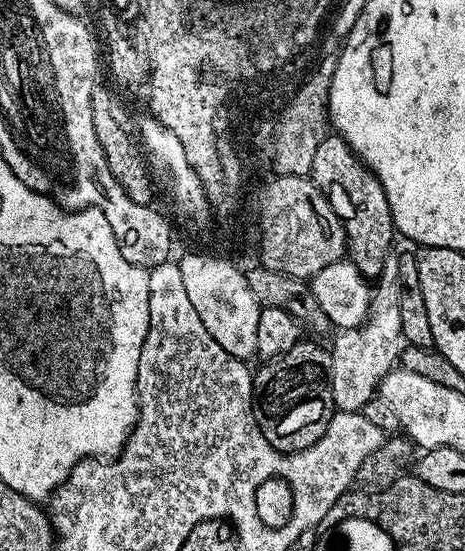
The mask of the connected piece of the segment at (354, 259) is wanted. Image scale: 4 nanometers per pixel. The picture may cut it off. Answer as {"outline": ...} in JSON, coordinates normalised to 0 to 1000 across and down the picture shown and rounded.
{"outline":[[[725,245],[695,249],[688,267],[680,267],[665,323],[682,343],[699,348],[714,383],[723,383],[735,399],[748,472],[774,490],[781,503],[813,505],[826,486],[828,466],[843,459],[839,443],[852,432],[834,354],[826,354],[817,325],[753,272],[744,254]]]}

